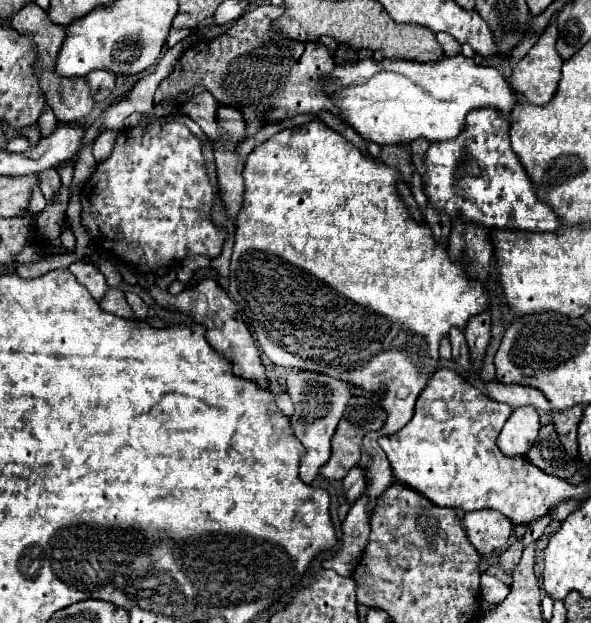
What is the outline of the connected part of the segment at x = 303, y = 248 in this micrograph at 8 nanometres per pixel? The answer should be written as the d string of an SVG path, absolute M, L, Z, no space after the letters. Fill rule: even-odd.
M309 121L307 125L301 125L301 127L283 129L281 133L273 135L271 139L255 147L247 157L243 177L245 177L245 195L243 195L243 207L239 215L235 217L235 245L233 245L233 255L231 255L229 295L233 297L233 301L237 301L245 323L251 325L259 347L263 349L267 359L275 365L297 369L297 371L323 373L371 393L383 391L377 405L385 409L387 419L385 419L385 425L377 433L371 433L371 437L377 439L378 442L378 439L383 436L397 433L413 417L413 407L415 407L417 397L421 395L427 381L431 379L429 375L433 375L439 367L437 351L439 351L441 339L449 337L451 327L465 329L471 317L485 313L491 307L487 289L469 277L467 261L463 257L451 259L447 243L437 241L427 223L419 223L411 217L407 203L397 191L397 185L403 179L401 171L397 167L389 167L371 157L365 157L353 143L349 143L337 131L329 129L323 121Z

